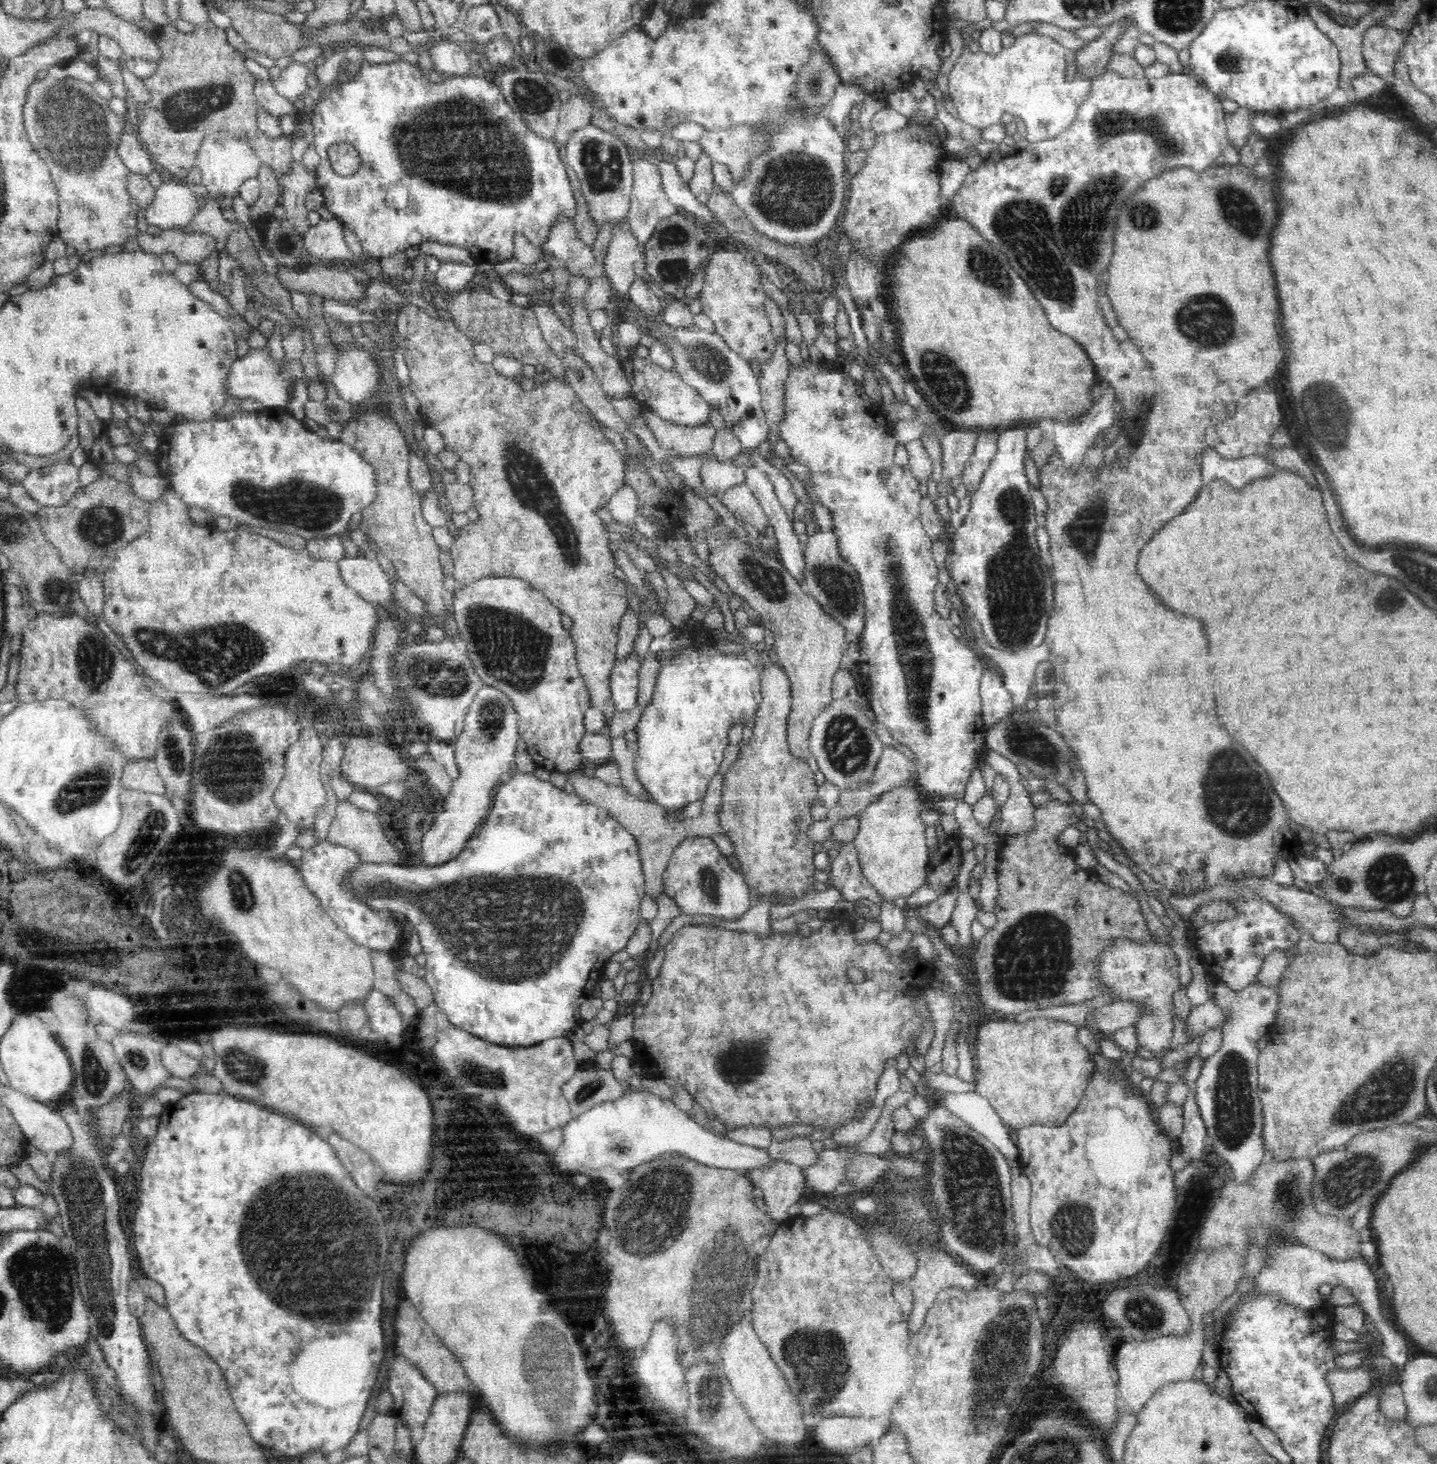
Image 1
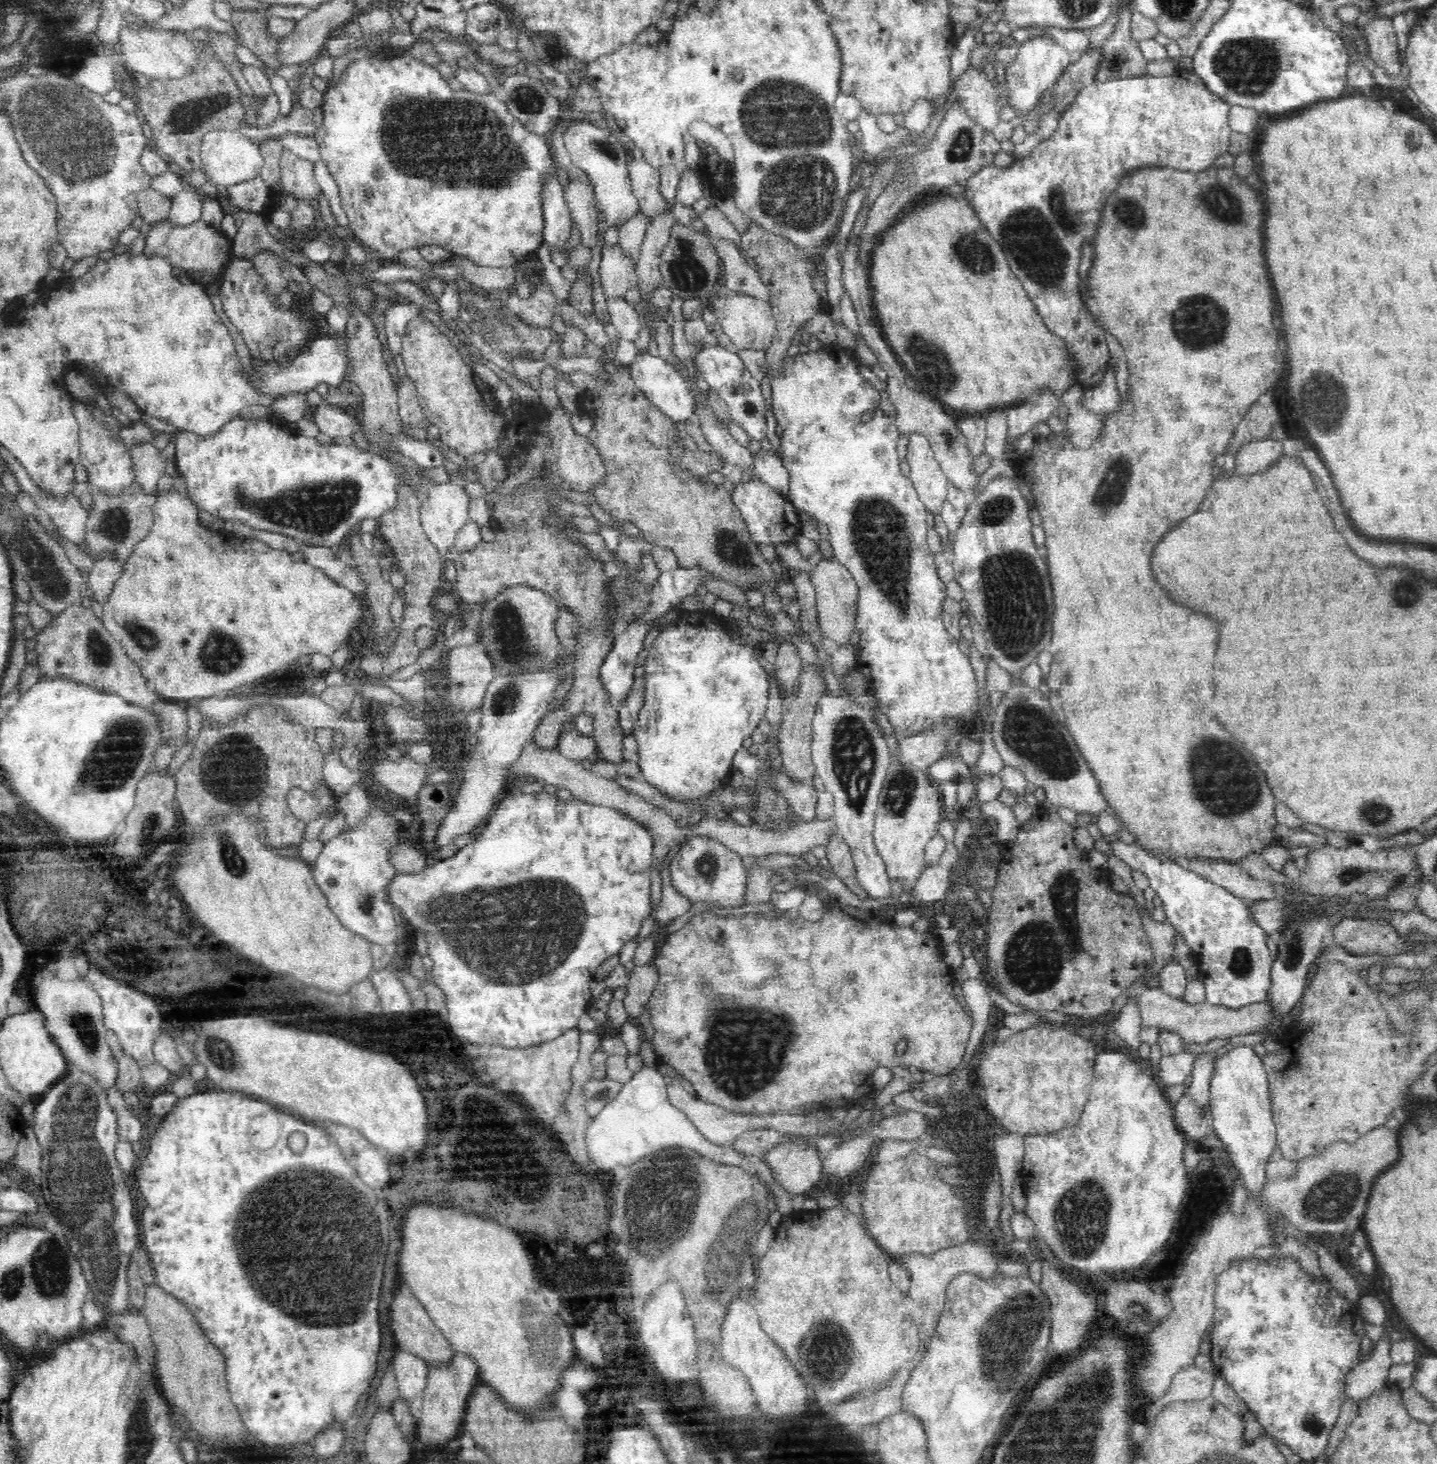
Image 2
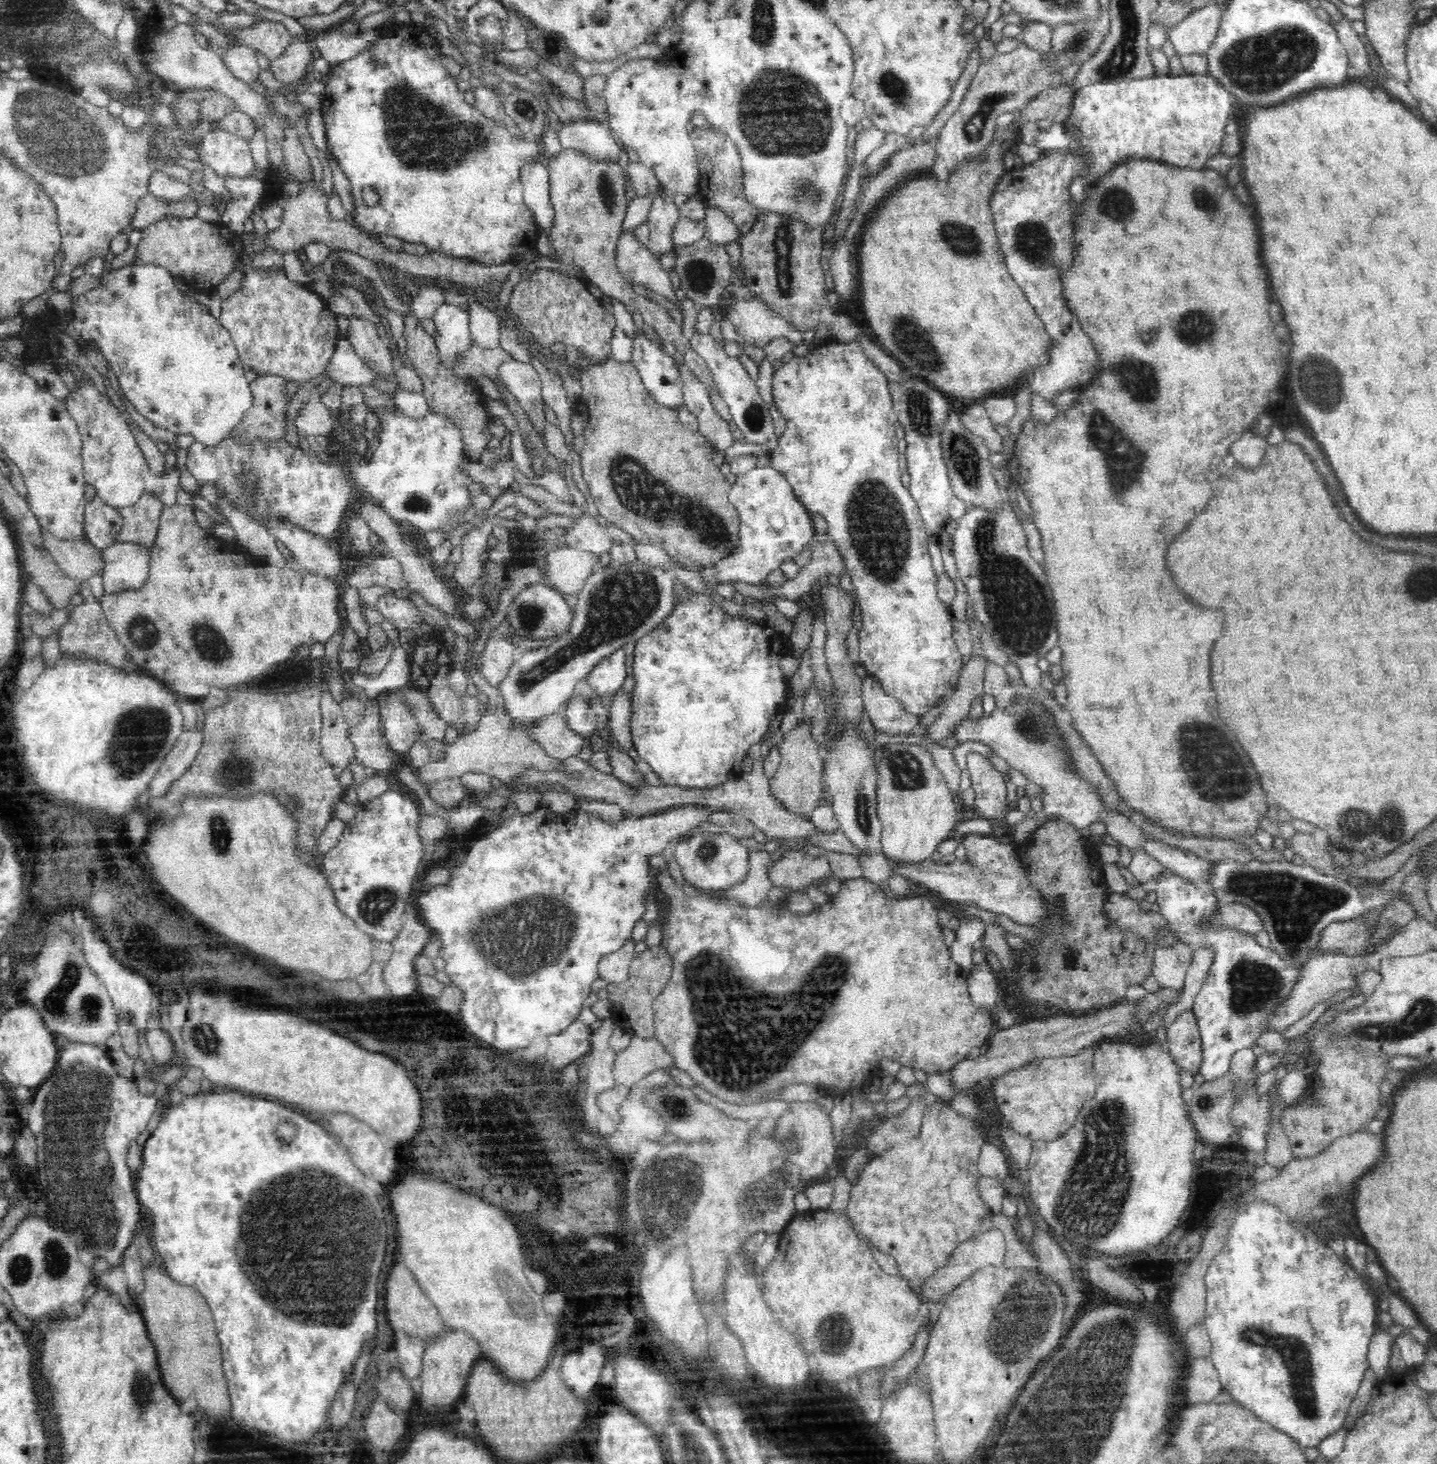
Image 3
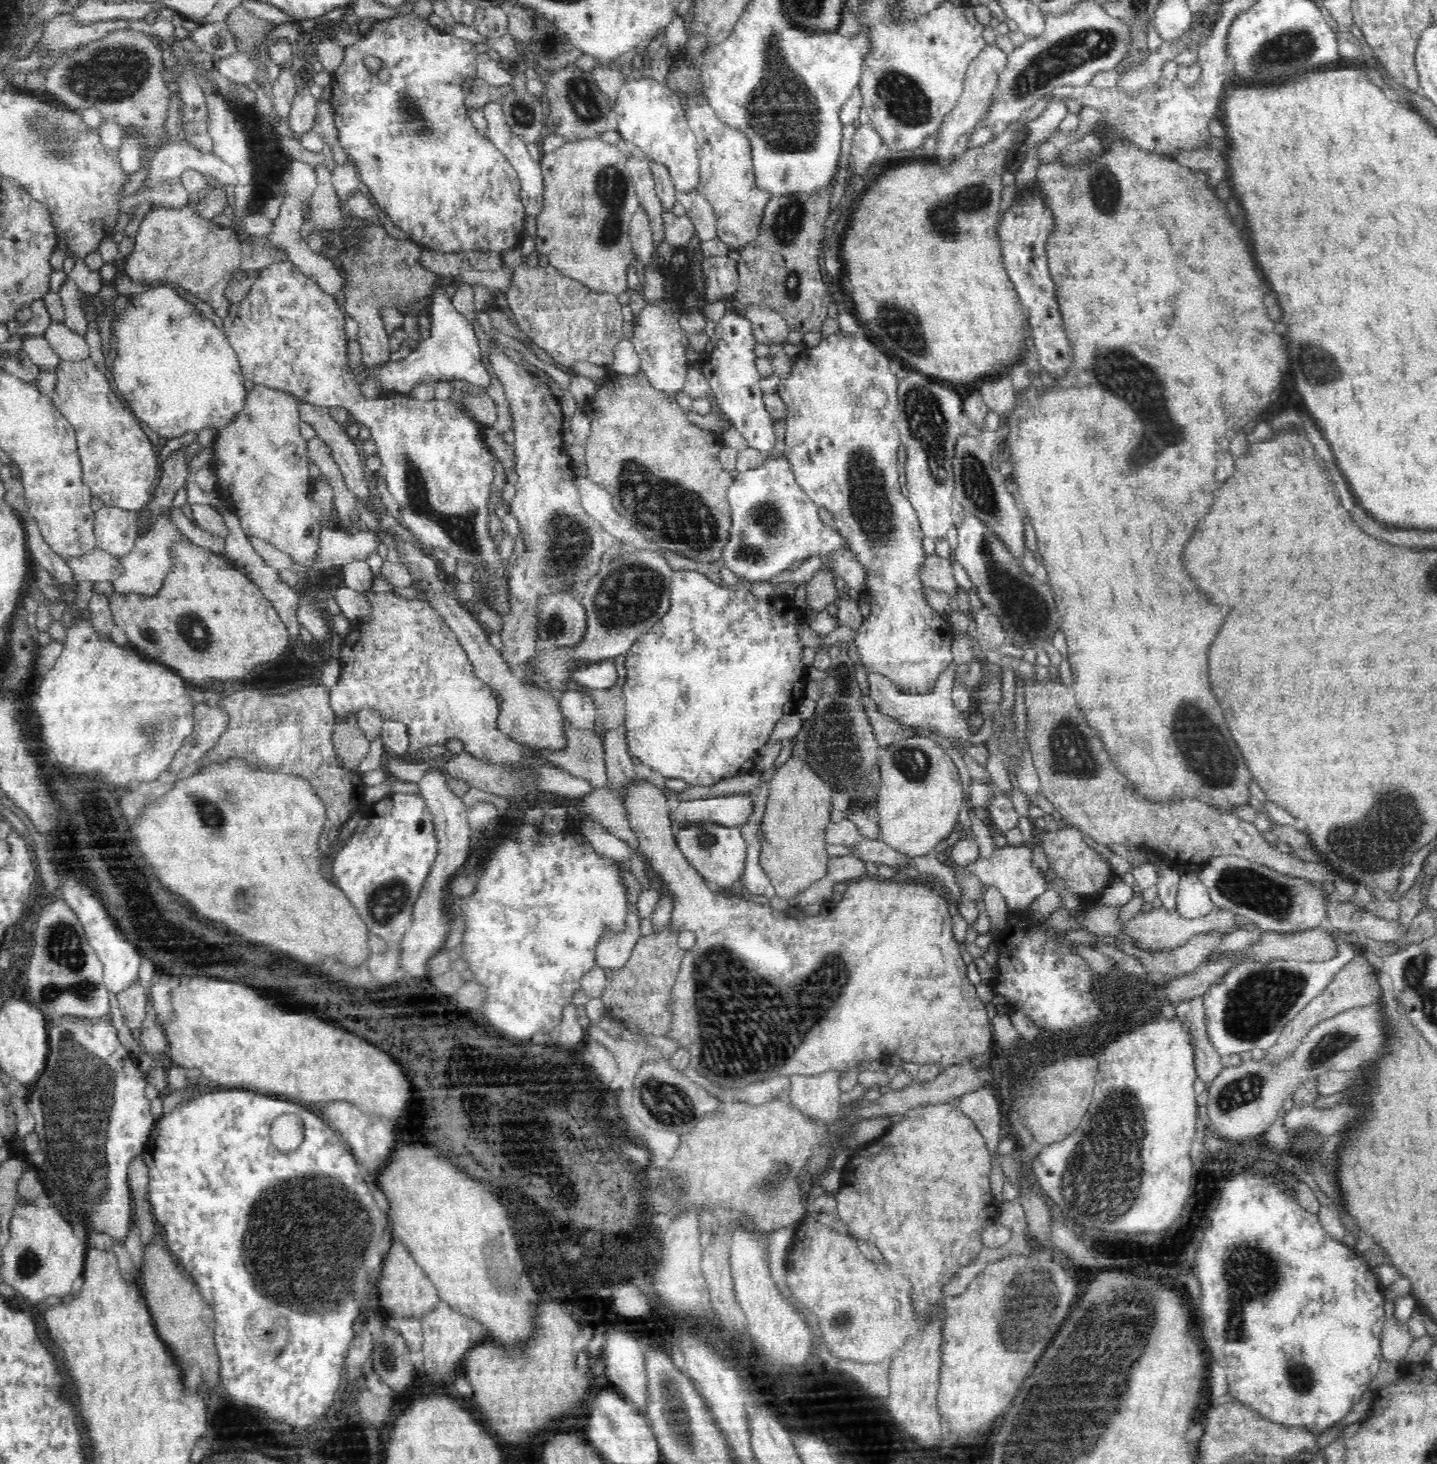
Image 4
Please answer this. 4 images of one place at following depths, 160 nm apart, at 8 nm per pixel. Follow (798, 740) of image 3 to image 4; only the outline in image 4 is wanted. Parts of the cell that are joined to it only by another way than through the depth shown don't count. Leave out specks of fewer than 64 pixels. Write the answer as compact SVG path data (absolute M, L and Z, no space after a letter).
M792 754L769 778L770 792L762 820L760 864L765 879L774 885L776 896L789 900L826 876L829 855L823 840L825 824L830 821L833 787L814 770L804 757Z

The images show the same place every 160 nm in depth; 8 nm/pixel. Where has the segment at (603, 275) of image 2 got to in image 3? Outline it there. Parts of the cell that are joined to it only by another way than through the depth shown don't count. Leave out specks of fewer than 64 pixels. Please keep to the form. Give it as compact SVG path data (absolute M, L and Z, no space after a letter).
M633 231L621 234L614 255L615 270L628 284L649 288L650 291L665 296L682 310L682 304L679 304L674 291L675 278L664 271L660 261L652 257L646 245L636 240Z

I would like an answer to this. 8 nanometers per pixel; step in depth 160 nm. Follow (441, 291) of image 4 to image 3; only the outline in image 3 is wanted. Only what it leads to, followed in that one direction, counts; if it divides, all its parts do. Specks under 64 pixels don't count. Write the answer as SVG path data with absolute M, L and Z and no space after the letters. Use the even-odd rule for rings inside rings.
M442 304L433 317L436 325L436 347L446 367L453 368L458 353L468 350L474 340L469 333L469 314L466 308L456 304ZM343 335L336 339L332 354L321 373L326 383L336 382L345 387L370 385L373 381L373 374Z

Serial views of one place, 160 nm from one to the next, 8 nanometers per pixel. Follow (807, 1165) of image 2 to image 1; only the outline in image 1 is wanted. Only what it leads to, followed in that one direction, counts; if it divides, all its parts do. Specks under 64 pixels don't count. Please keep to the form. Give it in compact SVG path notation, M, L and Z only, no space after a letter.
M775 1160L770 1169L748 1170L744 1176L753 1187L760 1187L764 1194L765 1212L778 1223L790 1217L788 1210L806 1191L803 1170L783 1161Z

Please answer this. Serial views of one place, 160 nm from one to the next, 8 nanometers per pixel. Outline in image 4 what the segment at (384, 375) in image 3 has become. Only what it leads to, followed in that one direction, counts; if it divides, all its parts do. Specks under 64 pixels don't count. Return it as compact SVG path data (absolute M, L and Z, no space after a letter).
M373 224L363 227L358 236L358 244L346 246L340 255L340 261L346 277L343 290L346 297L344 312L358 322L361 360L368 367L387 362L391 354L388 334L384 321L378 315L378 308L392 306L400 309L411 307L426 296L433 298L433 283L437 275L417 263L422 248L412 240L395 240L384 228Z

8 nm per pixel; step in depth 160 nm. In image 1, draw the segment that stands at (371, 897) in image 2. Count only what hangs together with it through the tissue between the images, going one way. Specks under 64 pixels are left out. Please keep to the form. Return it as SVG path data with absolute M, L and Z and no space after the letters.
M322 840L312 848L304 849L302 858L296 863L296 869L307 888L319 898L319 904L325 913L347 934L350 941L366 946L371 951L390 952L397 943L400 927L396 926L394 919L380 918L376 909L362 904L346 886L343 886L342 880L347 872L360 861L353 850L345 846L333 846L327 840Z

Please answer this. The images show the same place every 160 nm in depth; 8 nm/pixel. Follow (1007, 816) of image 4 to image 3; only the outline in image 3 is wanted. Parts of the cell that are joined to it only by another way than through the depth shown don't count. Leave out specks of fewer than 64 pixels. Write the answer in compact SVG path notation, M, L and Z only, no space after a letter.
M969 750L966 768L970 774L975 802L973 807L985 819L1000 819L1005 813L1007 788L1004 777L986 755Z

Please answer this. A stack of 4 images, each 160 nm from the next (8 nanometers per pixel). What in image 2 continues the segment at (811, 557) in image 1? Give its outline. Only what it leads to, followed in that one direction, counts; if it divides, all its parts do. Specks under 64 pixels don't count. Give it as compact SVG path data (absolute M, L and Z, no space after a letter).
M823 557L816 566L812 566L811 579L816 589L817 628L822 636L835 641L838 645L846 645L852 632L856 630L856 614L858 614L859 588L854 576L838 559Z

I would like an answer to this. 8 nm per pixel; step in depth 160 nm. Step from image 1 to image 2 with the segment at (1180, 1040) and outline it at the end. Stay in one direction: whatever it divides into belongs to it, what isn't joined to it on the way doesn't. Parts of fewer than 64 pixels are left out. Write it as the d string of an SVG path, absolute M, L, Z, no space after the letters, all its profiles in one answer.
M1160 987L1148 988L1135 996L1139 1023L1143 1028L1161 1028L1174 1033L1185 1044L1206 1044L1216 1038L1231 1038L1234 1035L1250 1034L1265 1027L1271 1021L1271 1010L1267 1002L1250 1003L1230 1008L1222 1004L1190 1004L1180 998L1172 998Z

